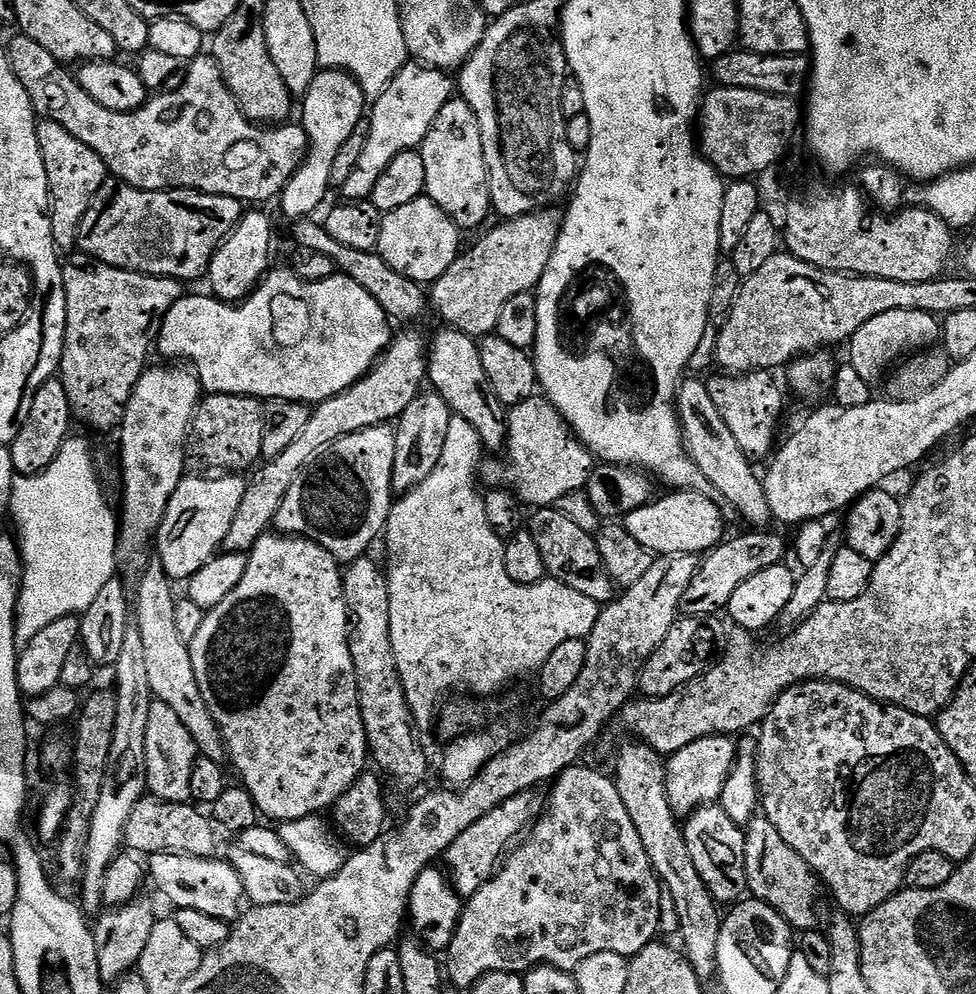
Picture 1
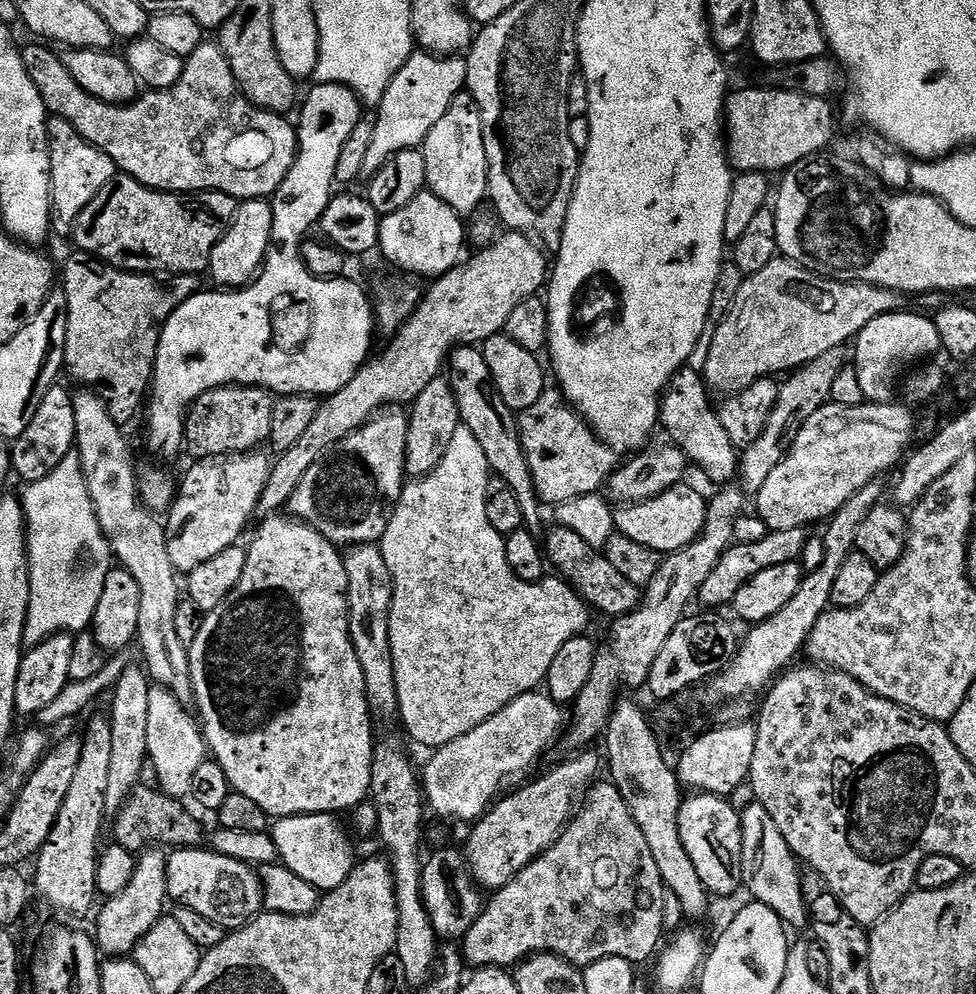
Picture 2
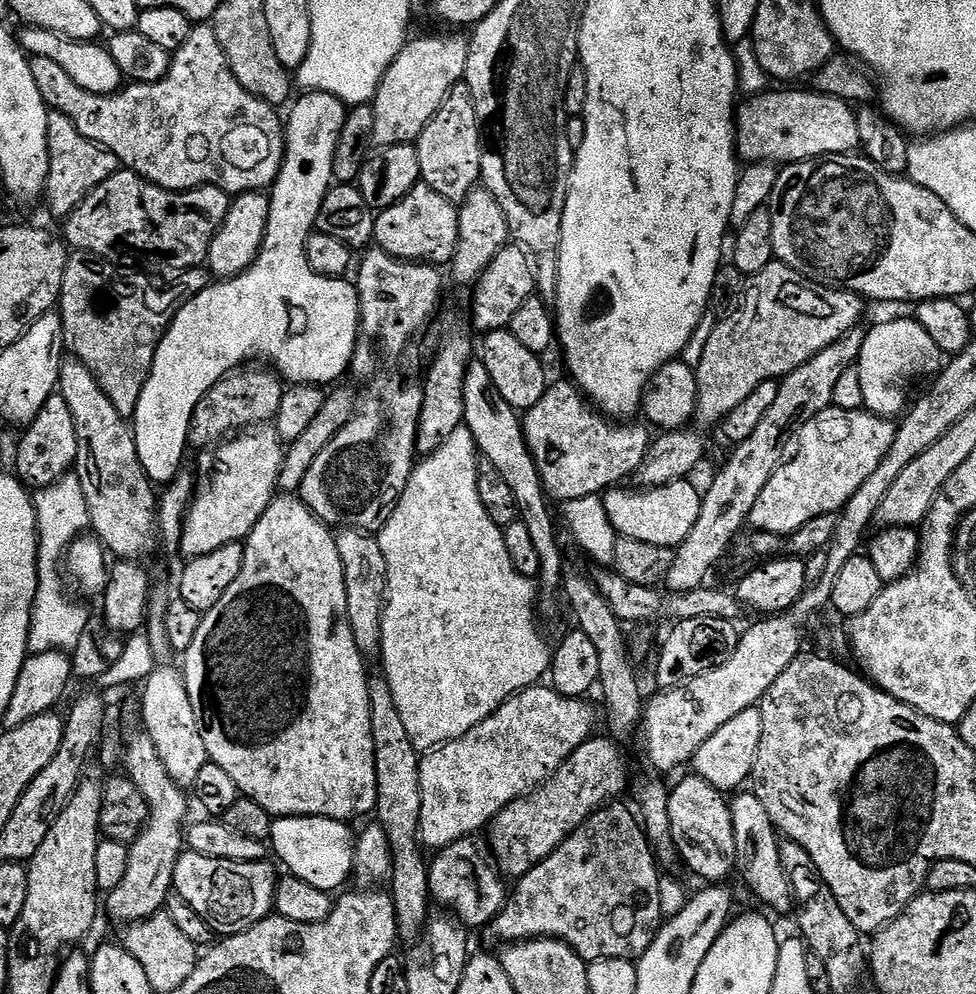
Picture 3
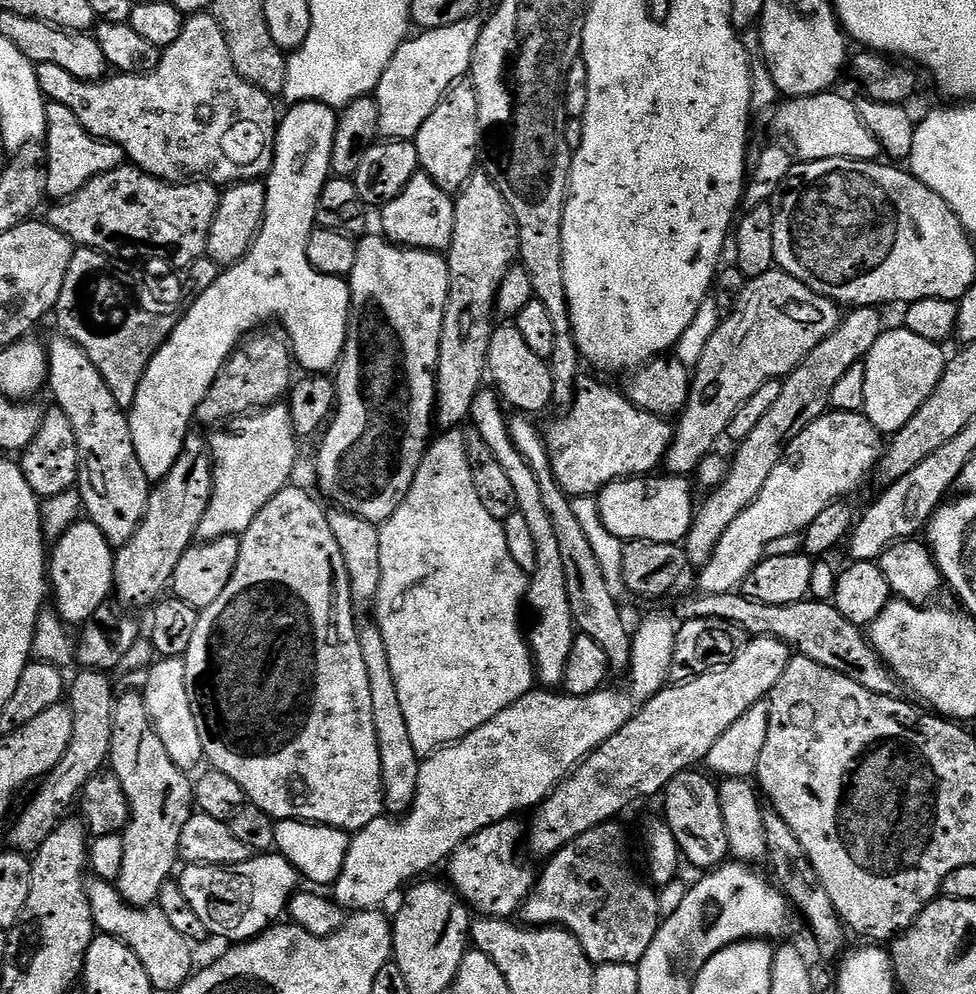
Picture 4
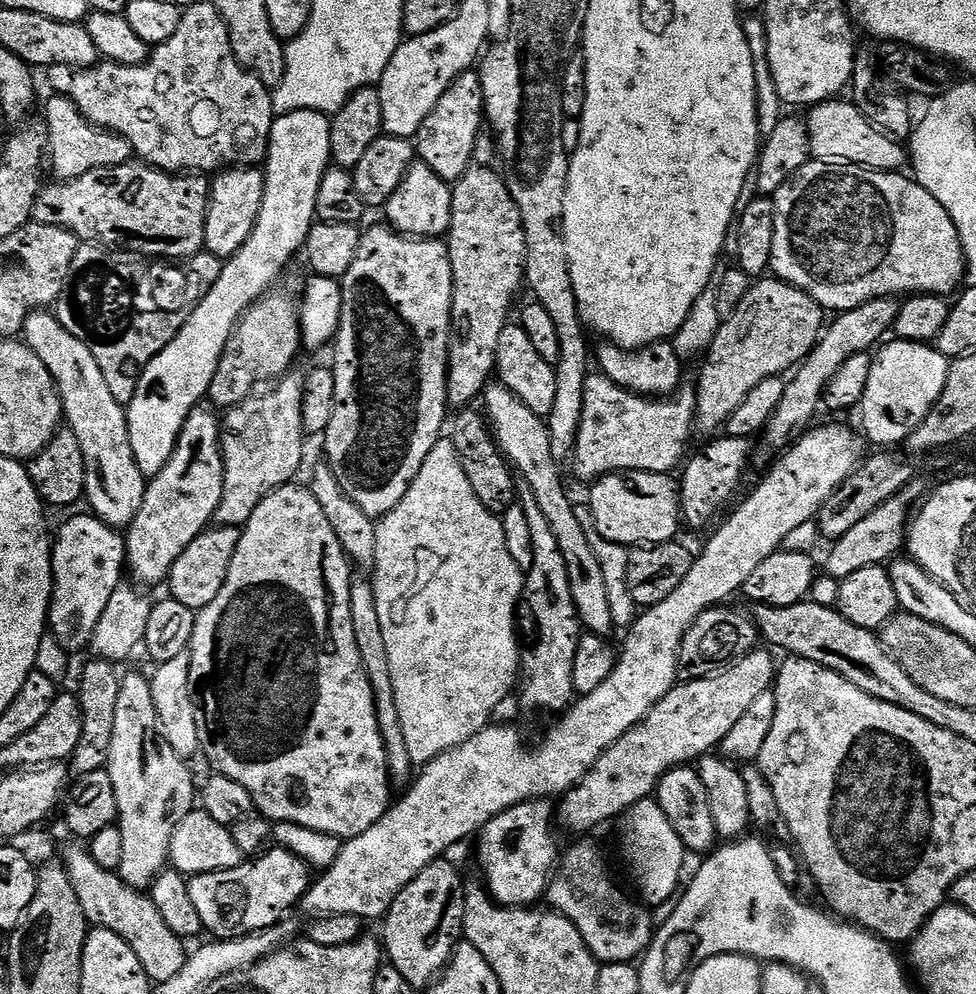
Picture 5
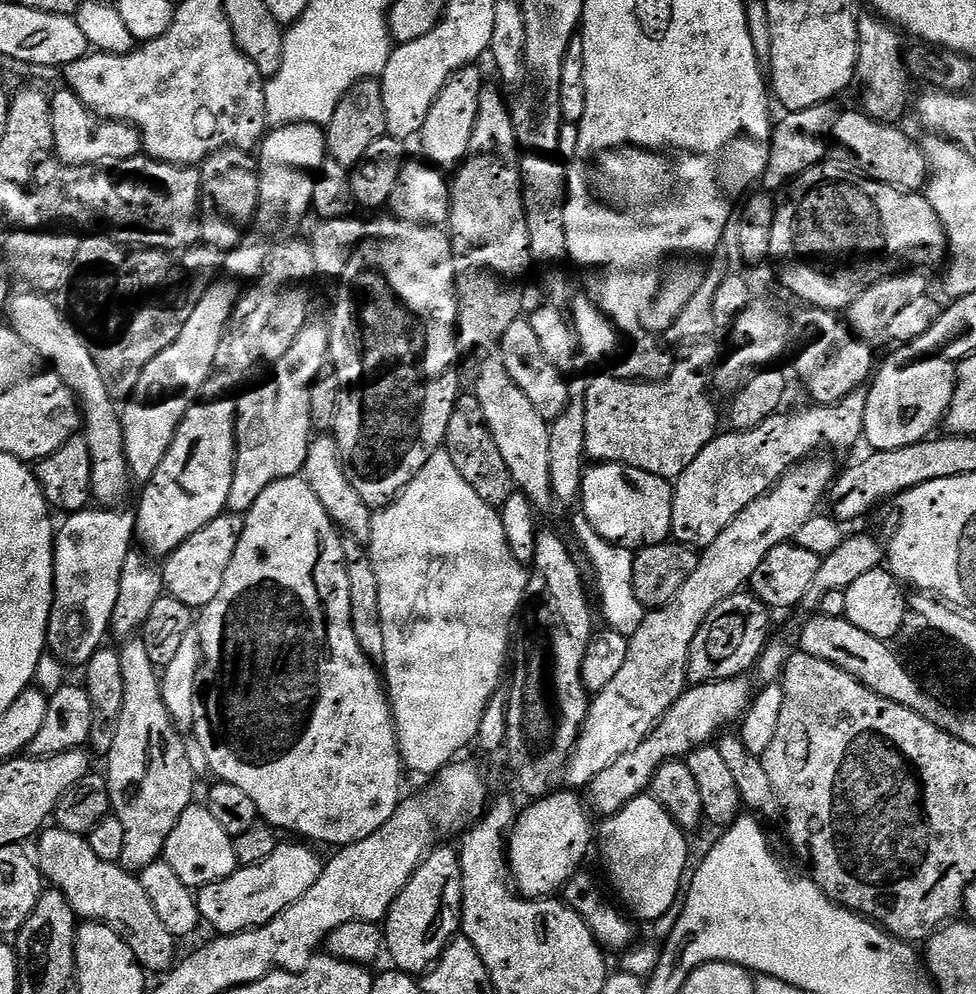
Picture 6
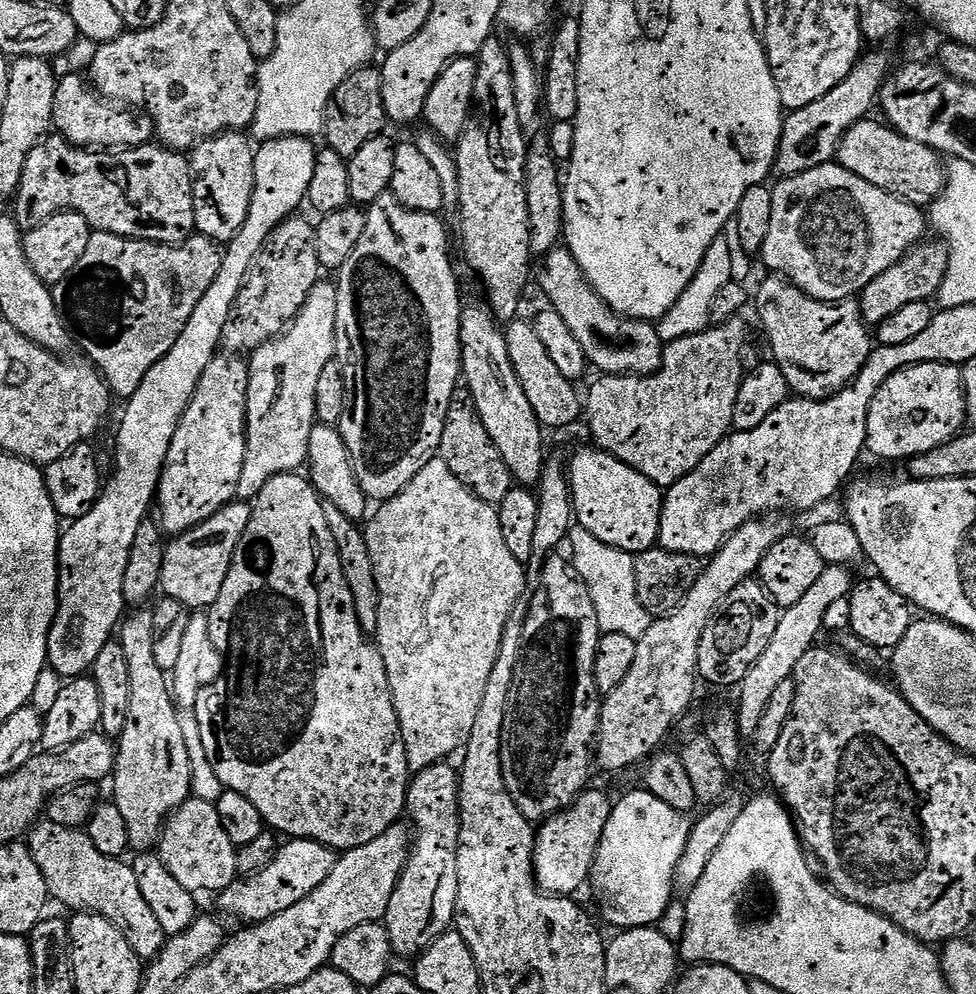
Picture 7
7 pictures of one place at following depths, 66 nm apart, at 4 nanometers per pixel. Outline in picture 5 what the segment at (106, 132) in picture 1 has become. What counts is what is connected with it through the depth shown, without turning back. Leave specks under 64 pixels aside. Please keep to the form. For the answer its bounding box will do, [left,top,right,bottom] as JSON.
[46,2,274,174]

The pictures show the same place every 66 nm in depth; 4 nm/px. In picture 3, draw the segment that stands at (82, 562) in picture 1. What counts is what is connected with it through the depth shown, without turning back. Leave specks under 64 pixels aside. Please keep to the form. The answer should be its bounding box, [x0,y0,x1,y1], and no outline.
[28,474,90,656]

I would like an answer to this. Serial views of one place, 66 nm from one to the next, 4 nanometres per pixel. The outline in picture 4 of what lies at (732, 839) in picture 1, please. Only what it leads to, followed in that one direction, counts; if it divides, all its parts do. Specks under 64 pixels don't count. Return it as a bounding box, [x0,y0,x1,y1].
[662,770,729,870]

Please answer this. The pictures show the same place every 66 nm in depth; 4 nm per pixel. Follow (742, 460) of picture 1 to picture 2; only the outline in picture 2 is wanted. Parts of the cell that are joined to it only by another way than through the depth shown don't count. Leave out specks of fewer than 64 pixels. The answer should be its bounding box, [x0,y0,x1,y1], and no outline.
[659,366,738,486]

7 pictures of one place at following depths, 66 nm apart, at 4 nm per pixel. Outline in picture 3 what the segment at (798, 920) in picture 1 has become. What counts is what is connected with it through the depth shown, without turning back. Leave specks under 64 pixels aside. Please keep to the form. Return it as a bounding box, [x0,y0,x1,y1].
[731,790,794,913]

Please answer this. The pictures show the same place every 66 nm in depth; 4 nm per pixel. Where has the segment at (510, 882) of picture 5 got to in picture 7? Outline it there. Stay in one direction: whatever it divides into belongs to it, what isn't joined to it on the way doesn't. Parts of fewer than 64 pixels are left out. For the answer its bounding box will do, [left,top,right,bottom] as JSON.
[532,786,613,897]

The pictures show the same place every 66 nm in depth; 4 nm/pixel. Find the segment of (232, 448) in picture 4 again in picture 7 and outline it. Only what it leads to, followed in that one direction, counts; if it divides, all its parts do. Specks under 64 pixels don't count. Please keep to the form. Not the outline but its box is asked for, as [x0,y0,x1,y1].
[237,283,338,501]

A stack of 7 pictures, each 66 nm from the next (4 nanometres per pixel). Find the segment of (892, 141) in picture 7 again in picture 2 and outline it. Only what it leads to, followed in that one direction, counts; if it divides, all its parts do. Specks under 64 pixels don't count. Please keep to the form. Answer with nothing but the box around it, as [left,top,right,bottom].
[722,87,836,173]

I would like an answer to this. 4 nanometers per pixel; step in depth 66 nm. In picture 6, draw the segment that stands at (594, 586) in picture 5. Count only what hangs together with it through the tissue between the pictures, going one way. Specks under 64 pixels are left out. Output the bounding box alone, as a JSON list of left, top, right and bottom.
[474,354,557,514]

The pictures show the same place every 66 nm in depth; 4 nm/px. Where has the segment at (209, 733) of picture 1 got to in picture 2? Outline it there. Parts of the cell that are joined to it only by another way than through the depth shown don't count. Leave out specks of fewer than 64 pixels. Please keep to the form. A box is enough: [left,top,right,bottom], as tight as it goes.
[73,390,193,705]

